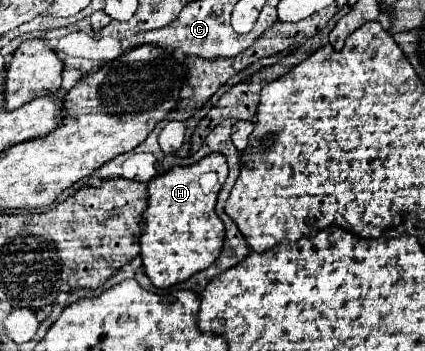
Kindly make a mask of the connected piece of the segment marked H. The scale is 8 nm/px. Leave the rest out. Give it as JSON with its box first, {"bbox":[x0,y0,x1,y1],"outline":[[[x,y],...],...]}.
{"bbox":[139,152,227,288],"outline":[[[211,152],[209,156],[201,158],[197,164],[191,166],[173,166],[165,174],[159,174],[147,182],[147,208],[143,212],[143,236],[139,238],[141,244],[141,258],[145,274],[151,278],[151,282],[157,288],[169,288],[173,284],[179,284],[193,276],[199,270],[209,268],[223,246],[225,240],[225,226],[215,216],[215,202],[217,194],[227,178],[227,160],[221,152]]]}

